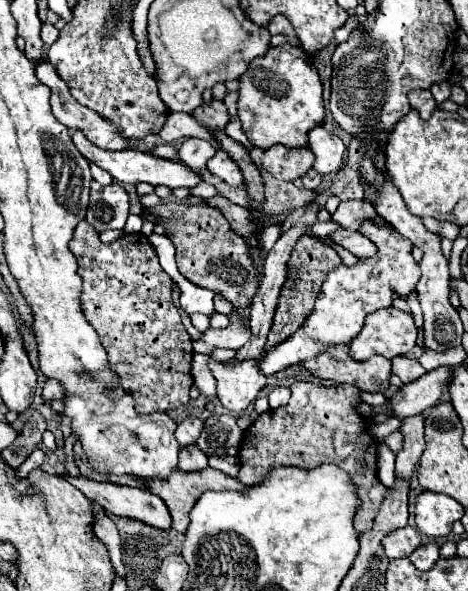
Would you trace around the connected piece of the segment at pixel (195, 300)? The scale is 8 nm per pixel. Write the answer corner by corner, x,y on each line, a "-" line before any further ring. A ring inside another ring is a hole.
175,274
173,280
179,284
181,288
181,306
187,314
193,312
201,312
201,314
211,314
213,308
213,296
215,292
207,290
207,288
199,288
197,284
191,284
183,274

